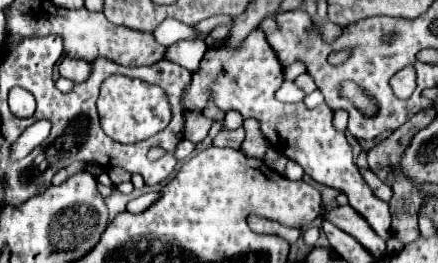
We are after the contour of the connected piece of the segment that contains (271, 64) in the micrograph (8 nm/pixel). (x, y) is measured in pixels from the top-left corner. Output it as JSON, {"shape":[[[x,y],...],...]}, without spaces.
{"shape":[[[253,31],[239,49],[209,49],[201,61],[201,69],[193,75],[191,85],[185,95],[185,107],[189,111],[203,111],[207,99],[211,97],[219,109],[239,111],[245,119],[259,119],[261,131],[269,143],[283,153],[285,157],[297,161],[309,177],[327,187],[335,187],[349,197],[349,205],[371,223],[371,229],[381,237],[391,237],[391,215],[389,205],[373,195],[369,185],[359,175],[359,169],[353,163],[351,145],[345,139],[345,133],[335,131],[333,113],[323,103],[315,109],[303,109],[301,103],[279,103],[275,91],[283,83],[283,67],[277,61],[277,55],[271,51],[265,35]]]}

